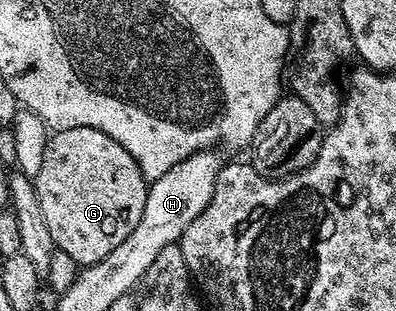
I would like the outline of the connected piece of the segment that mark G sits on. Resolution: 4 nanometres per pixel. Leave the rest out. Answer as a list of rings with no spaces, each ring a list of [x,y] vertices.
[[[86,127],[61,129],[47,138],[45,158],[42,159],[42,167],[34,178],[34,184],[46,227],[50,227],[53,246],[66,251],[66,255],[70,255],[70,259],[74,259],[80,267],[106,259],[106,255],[110,255],[110,251],[114,251],[114,247],[121,245],[130,231],[134,231],[134,227],[142,219],[149,186],[138,163],[132,158],[130,151],[126,151],[126,147],[114,143],[110,135]]]

